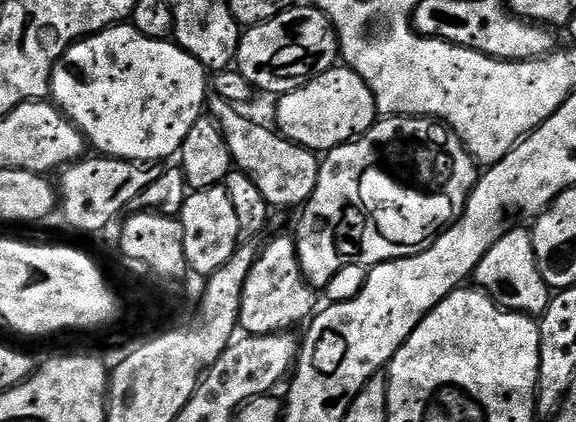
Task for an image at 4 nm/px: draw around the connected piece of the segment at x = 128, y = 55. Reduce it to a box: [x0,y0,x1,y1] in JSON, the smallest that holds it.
[50,22,209,162]

